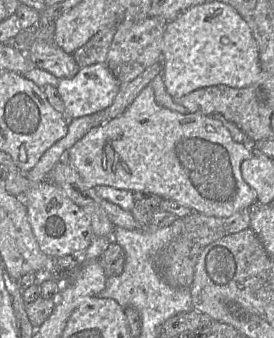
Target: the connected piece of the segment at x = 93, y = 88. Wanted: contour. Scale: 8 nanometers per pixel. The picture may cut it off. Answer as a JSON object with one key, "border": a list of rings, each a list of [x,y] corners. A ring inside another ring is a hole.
{"border":[[[105,63],[80,68],[71,79],[59,79],[59,95],[68,119],[103,111],[117,96],[120,83]]]}

